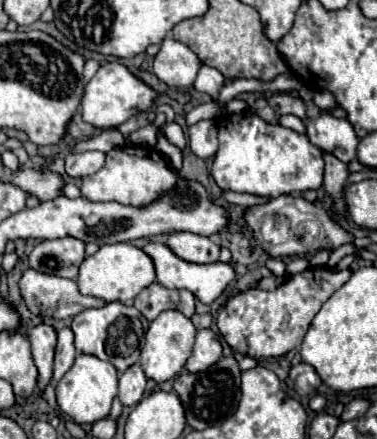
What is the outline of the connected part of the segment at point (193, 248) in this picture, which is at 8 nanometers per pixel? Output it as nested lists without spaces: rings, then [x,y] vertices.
[[[173,232],[167,238],[167,246],[185,262],[209,264],[219,260],[219,246],[207,236],[191,232]]]

